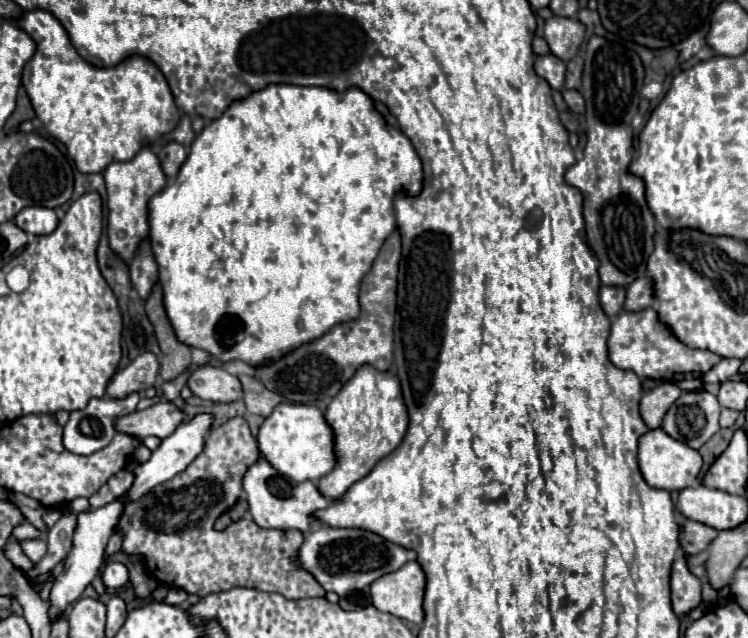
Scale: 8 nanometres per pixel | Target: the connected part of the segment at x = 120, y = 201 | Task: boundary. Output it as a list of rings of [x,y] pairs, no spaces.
[[[143,147],[131,161],[127,163],[111,163],[105,169],[105,183],[107,183],[107,205],[109,205],[109,217],[107,217],[107,235],[109,235],[109,247],[125,261],[129,263],[135,255],[135,249],[139,249],[139,241],[145,241],[149,235],[149,223],[147,223],[147,203],[149,199],[159,193],[167,179],[159,167],[157,155]]]

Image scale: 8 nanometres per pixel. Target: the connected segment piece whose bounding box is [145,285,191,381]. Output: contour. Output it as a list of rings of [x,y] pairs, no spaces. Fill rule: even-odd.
[[[161,285],[153,287],[151,297],[145,301],[145,311],[149,321],[155,327],[155,335],[161,347],[161,379],[163,381],[173,381],[177,375],[181,375],[189,365],[191,365],[191,347],[183,345],[177,337],[175,331],[171,329],[169,317],[163,309],[163,293]]]

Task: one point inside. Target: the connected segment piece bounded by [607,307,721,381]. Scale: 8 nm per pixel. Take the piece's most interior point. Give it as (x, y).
(639, 342)

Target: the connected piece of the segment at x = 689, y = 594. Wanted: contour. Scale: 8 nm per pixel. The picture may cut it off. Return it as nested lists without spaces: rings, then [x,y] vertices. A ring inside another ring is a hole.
[[[679,555],[671,567],[671,601],[677,615],[689,613],[701,603],[701,581],[687,569],[685,555]]]

